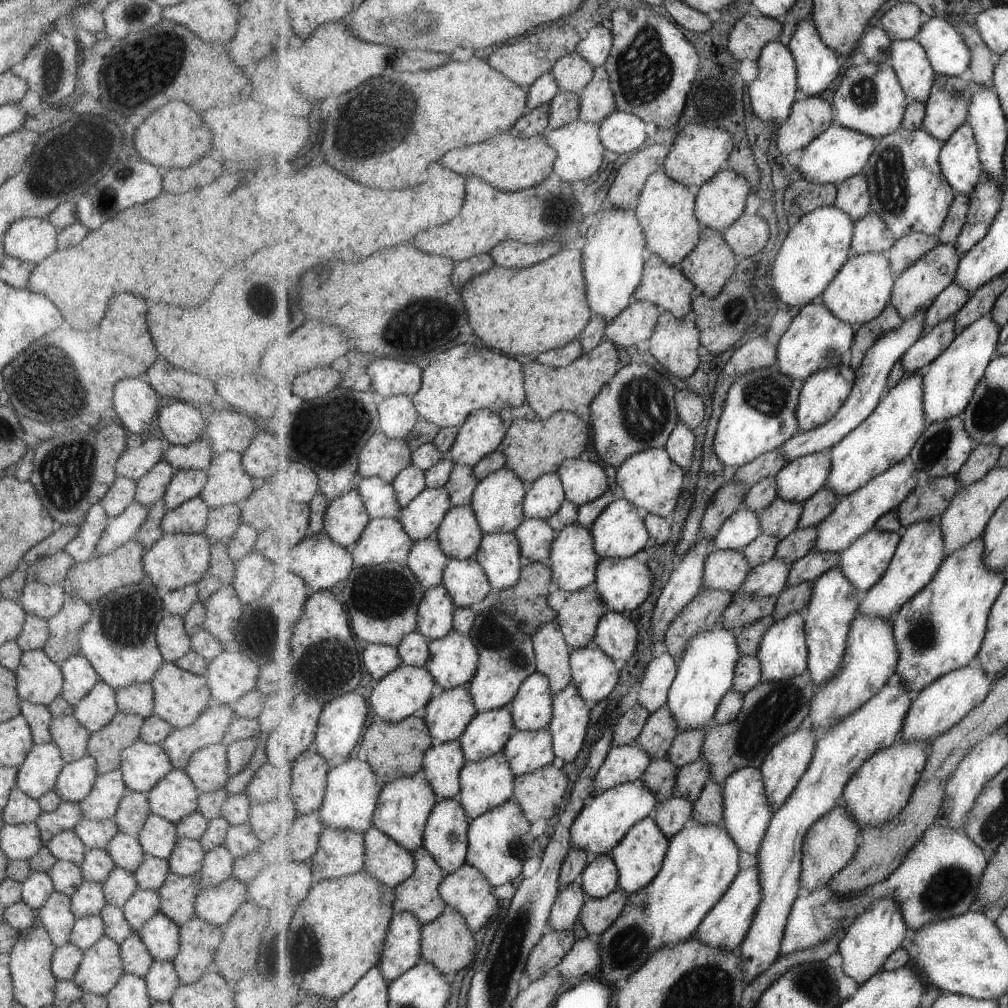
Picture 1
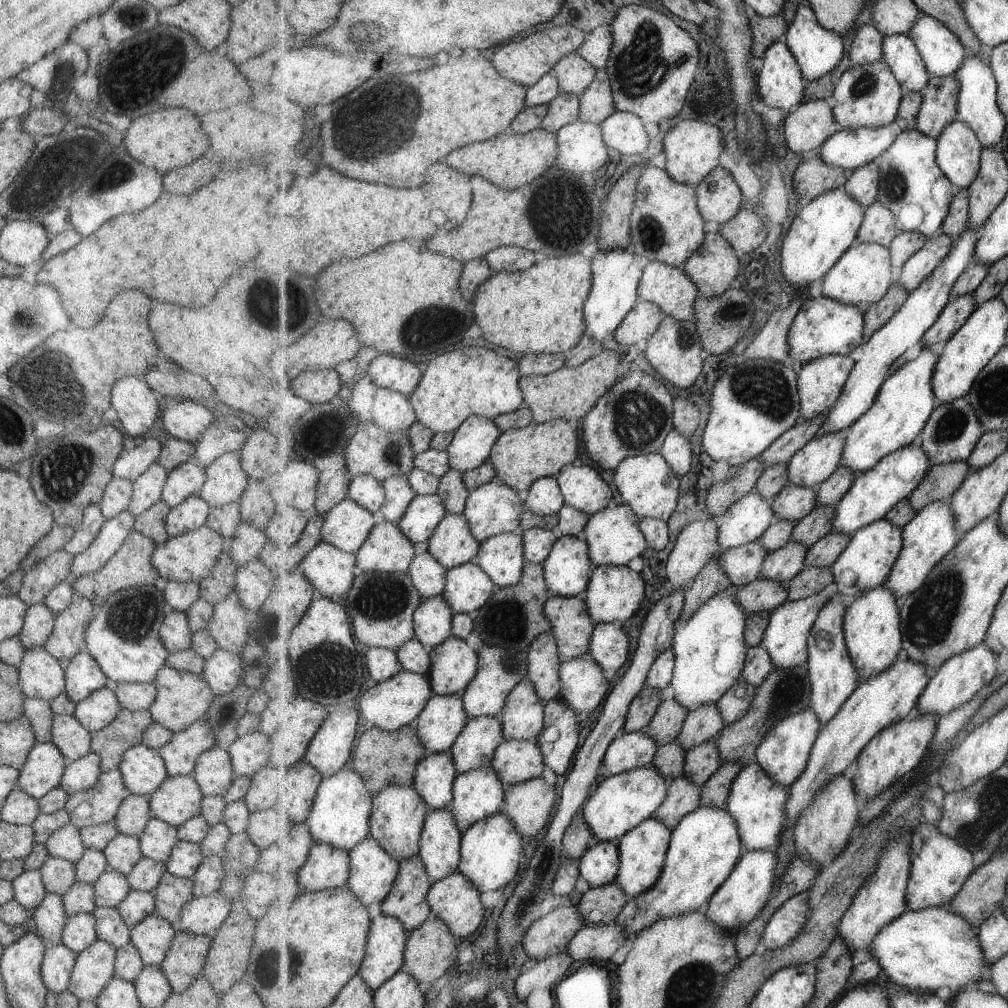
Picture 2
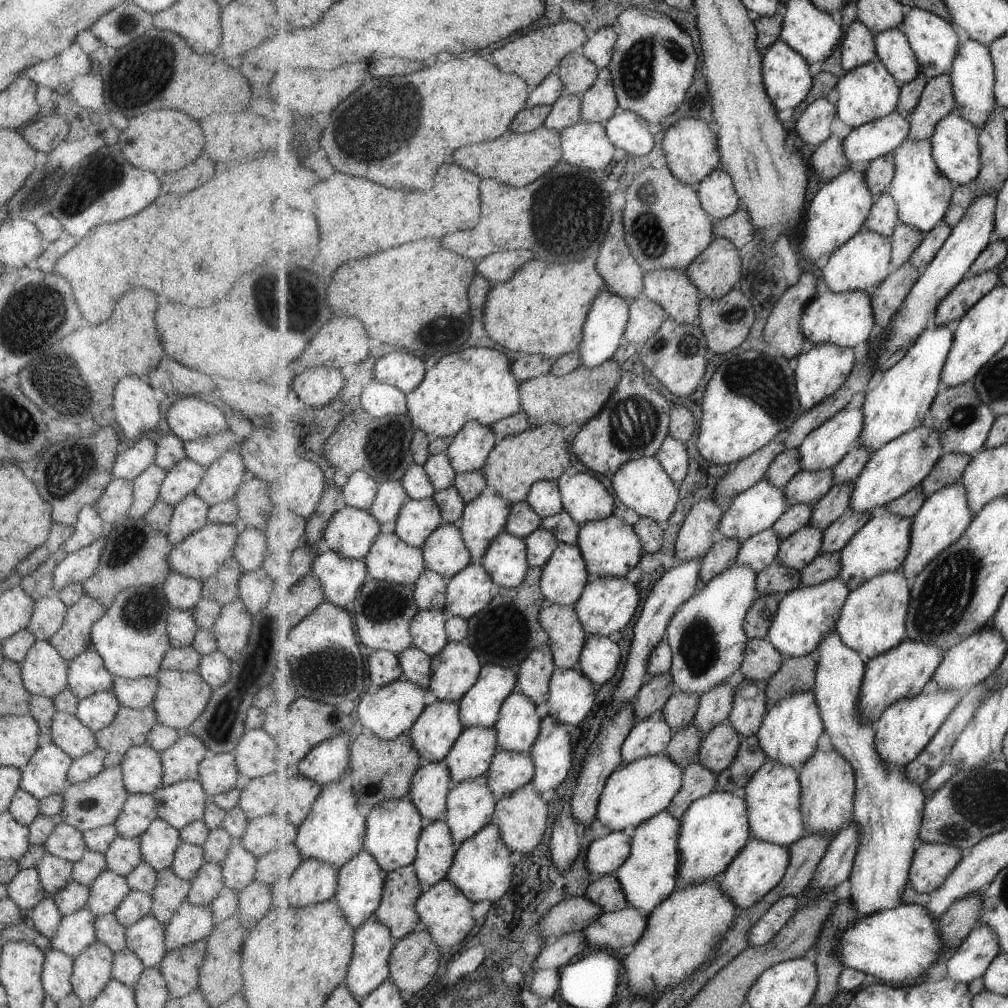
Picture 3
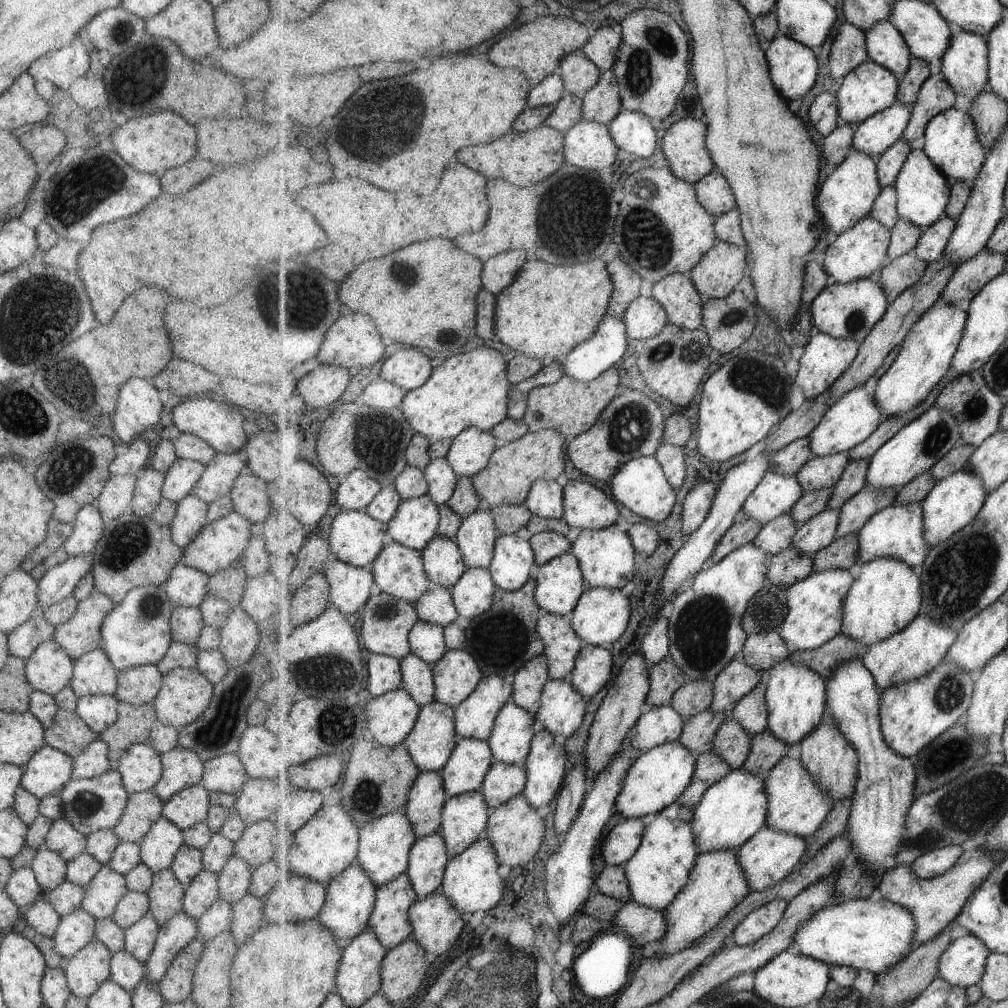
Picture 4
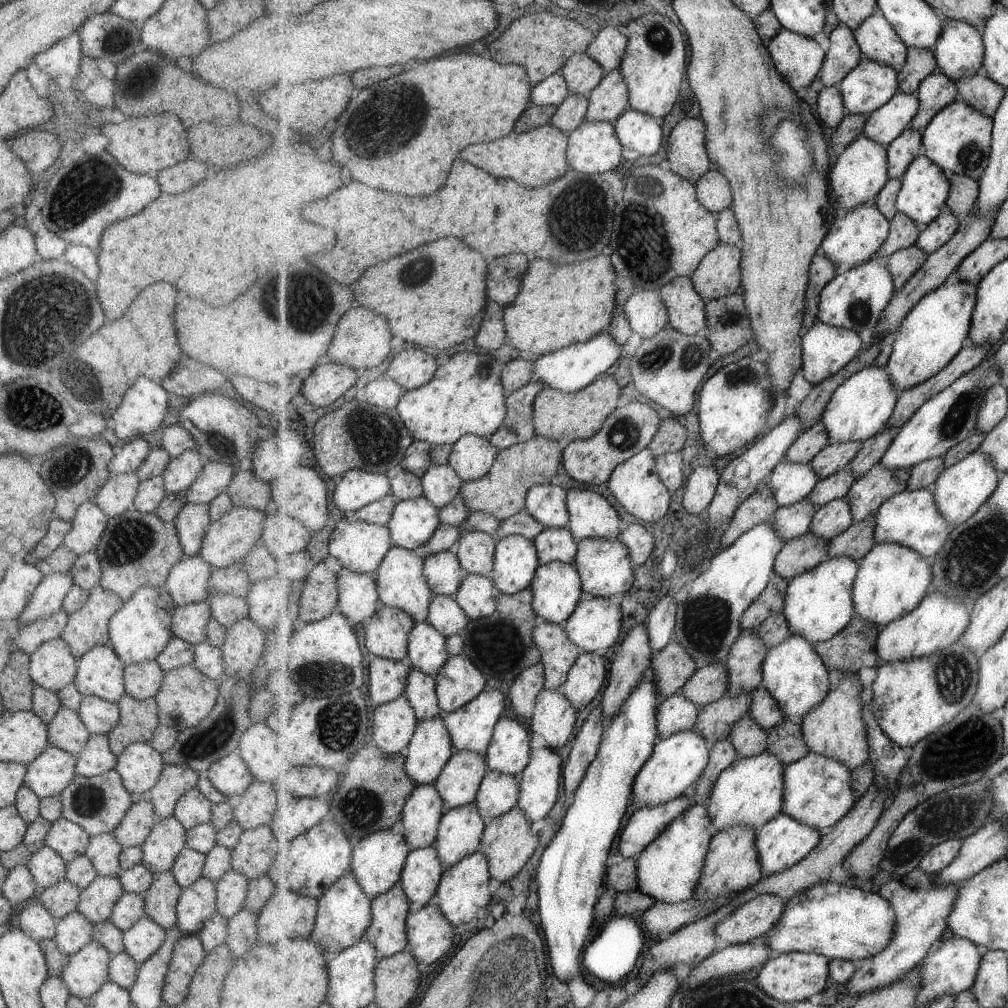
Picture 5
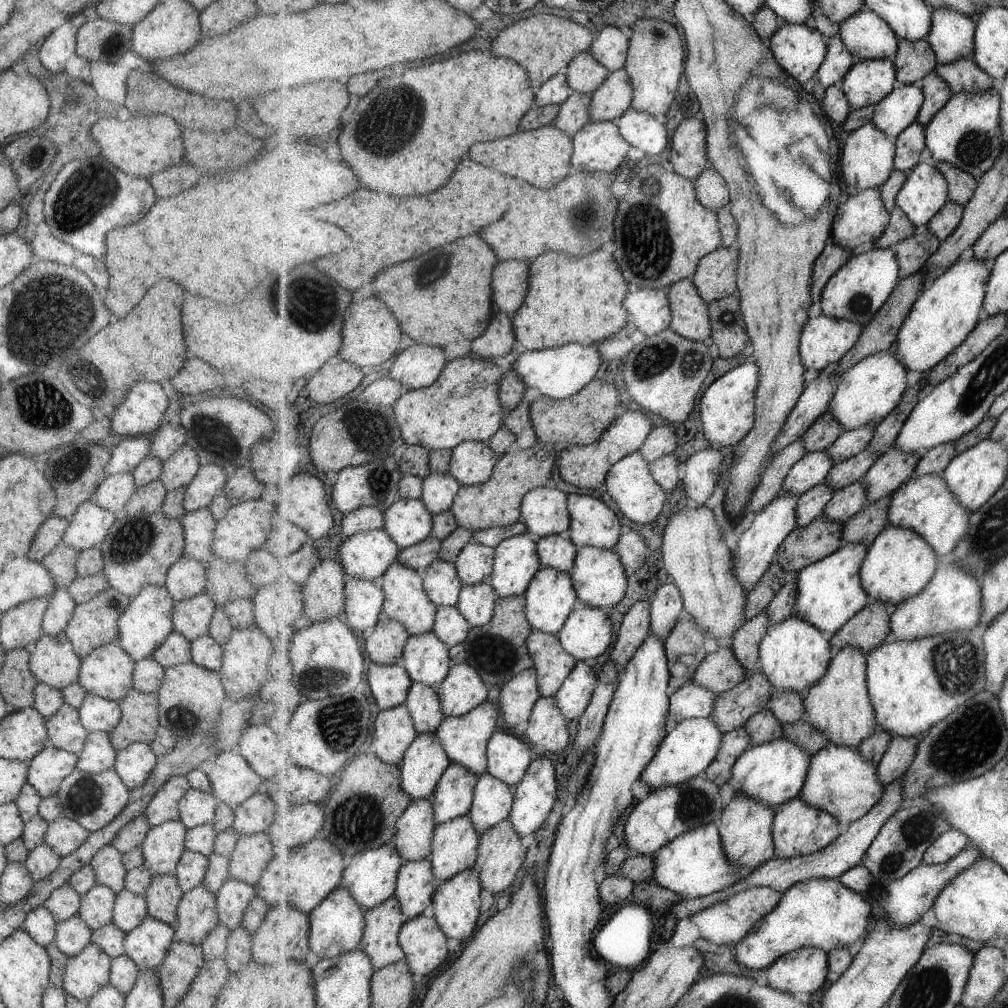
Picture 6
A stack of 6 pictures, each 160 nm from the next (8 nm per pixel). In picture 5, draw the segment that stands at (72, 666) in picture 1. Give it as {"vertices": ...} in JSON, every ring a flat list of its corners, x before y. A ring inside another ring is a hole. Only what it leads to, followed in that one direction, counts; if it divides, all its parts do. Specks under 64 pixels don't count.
{"vertices":[[109,644,95,645,78,658,72,683,79,694,91,695,116,703,124,695,123,665]]}

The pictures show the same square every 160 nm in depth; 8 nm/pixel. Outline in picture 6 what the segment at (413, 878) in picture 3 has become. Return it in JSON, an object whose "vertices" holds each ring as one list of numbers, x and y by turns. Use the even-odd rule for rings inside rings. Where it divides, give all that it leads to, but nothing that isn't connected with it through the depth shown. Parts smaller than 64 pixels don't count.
{"vertices":[[395,896,366,911,366,931,361,949,370,956,376,969,406,960,400,932,408,919]]}

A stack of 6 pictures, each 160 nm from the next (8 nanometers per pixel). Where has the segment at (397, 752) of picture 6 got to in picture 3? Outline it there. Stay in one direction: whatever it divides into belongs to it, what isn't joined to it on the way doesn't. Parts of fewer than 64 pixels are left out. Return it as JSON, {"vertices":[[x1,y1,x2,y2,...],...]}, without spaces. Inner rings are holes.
{"vertices":[[396,680,394,683,371,689,359,700,358,726,368,728,372,733,385,740,393,740,414,726,417,719,427,708,425,702,427,689,411,681]]}

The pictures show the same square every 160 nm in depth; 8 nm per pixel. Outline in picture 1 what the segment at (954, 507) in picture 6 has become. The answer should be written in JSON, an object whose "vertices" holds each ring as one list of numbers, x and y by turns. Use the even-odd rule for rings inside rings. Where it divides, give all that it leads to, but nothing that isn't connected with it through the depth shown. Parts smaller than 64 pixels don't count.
{"vertices":[[873,528,839,554,839,566,860,591,867,593,886,574,902,535]]}

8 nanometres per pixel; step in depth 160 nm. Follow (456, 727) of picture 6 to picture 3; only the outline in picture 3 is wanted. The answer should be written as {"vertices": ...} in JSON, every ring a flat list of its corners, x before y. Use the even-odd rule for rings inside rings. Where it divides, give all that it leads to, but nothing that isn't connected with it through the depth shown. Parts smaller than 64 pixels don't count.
{"vertices":[[485,663,475,686,460,700,460,717,465,728,494,727,503,703,516,691,518,671,495,663]]}

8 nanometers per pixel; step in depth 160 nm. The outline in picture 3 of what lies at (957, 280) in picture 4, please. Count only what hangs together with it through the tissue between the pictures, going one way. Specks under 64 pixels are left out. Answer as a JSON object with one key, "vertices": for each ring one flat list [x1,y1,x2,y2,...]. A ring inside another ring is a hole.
{"vertices":[[993,269,969,276,959,283,939,305,934,316,938,327,946,327,953,320,961,320,975,304,985,298,1000,282,1000,272]]}

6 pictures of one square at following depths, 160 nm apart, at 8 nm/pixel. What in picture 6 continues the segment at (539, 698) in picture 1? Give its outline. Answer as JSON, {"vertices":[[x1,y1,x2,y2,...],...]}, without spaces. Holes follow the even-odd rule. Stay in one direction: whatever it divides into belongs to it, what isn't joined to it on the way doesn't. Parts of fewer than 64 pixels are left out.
{"vertices":[[495,731,488,744,487,772,514,788,525,778,527,769,534,761,531,747,515,732]]}

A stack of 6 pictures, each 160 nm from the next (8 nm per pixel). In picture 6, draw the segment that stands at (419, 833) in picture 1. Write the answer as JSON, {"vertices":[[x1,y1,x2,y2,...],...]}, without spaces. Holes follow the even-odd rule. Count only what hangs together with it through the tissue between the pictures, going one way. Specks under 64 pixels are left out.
{"vertices":[[394,842,385,843,381,847,358,852,349,857,342,884,351,891,365,910,369,910,395,896,398,887,398,872,405,863,406,860,401,856]]}

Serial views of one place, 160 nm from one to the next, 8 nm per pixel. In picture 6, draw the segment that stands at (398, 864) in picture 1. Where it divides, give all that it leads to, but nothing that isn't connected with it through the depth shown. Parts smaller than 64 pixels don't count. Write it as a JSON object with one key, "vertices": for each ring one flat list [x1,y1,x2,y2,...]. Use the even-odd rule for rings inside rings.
{"vertices":[[341,886,335,889,318,907,309,913,311,936,310,945,321,959,346,955,361,948,366,931,366,911,351,891]]}

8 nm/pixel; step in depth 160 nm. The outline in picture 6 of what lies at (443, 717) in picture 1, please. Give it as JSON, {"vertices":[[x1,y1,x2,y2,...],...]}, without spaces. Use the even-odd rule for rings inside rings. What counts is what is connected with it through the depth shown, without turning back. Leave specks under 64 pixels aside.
{"vertices":[[421,733,399,763,402,787,413,800,432,799,452,760,437,733]]}

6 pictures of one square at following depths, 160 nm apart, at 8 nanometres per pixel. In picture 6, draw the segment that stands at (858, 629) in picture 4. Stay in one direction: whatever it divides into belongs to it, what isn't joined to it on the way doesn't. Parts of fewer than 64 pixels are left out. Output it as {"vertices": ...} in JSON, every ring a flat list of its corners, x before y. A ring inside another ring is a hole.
{"vertices":[[889,524,872,542,860,576,870,600,887,605,892,615,900,604,921,594,938,571,935,549,914,530]]}

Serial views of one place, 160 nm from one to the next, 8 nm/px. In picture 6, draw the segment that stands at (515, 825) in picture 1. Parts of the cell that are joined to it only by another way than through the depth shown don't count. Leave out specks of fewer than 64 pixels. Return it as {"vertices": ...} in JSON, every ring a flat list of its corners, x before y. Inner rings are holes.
{"vertices":[[477,866,463,871,453,879,442,881,434,894,432,906,434,917,439,921,441,928,449,938,465,940,471,938,477,930,479,910,481,910,481,894,479,894,480,870]]}

